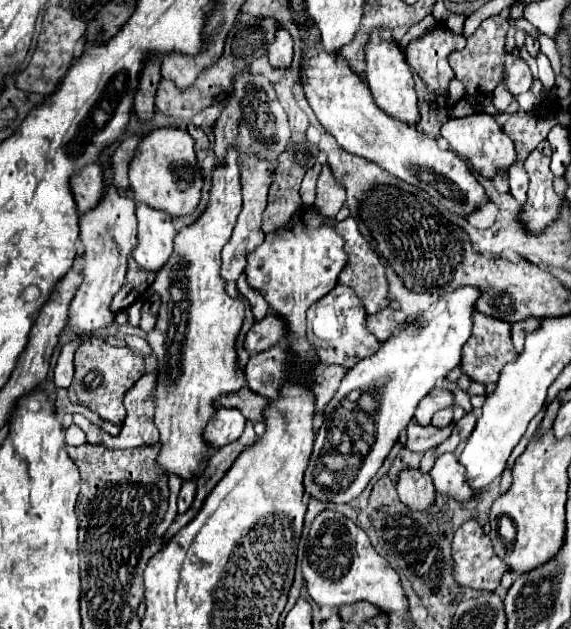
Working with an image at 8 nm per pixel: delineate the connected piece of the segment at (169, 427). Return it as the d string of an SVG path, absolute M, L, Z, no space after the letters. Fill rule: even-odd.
M229 148L225 164L217 162L205 212L175 236L171 264L157 274L153 292L161 296L161 308L155 328L147 342L159 360L159 380L155 388L155 426L161 432L161 452L157 464L175 472L183 480L201 474L209 462L209 446L201 434L213 418L213 400L221 392L233 392L245 386L245 376L237 368L235 338L243 324L243 302L225 294L225 282L219 278L221 250L231 238L239 216L241 182L237 150Z

